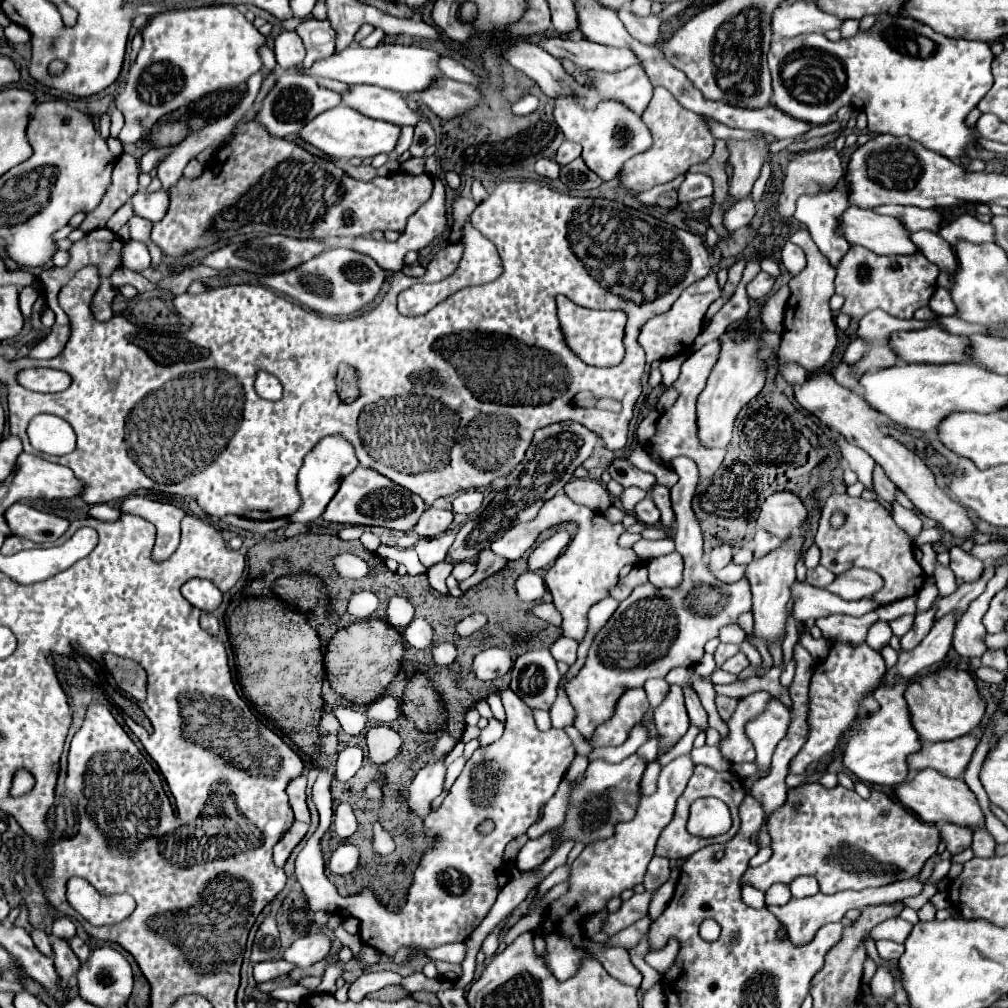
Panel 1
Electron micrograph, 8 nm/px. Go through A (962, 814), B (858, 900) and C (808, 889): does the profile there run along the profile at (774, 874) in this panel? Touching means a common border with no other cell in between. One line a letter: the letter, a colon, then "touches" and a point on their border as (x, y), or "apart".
A: touches (913, 812)
B: touches (867, 888)
C: touches (808, 875)

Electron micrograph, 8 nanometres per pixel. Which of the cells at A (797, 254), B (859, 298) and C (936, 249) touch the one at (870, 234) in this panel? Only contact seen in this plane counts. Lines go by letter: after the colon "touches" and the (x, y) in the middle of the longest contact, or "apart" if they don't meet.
A: apart
B: touches (881, 254)
C: touches (913, 242)

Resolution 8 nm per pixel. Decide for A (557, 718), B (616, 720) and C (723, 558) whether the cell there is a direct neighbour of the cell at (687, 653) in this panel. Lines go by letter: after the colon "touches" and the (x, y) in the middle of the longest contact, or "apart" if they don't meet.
A: touches (570, 704)
B: touches (613, 709)
C: touches (707, 567)

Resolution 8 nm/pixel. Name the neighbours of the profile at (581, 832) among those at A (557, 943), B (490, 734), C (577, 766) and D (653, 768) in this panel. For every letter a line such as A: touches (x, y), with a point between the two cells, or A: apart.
A: touches (618, 825)
B: apart
C: touches (583, 772)
D: touches (640, 780)

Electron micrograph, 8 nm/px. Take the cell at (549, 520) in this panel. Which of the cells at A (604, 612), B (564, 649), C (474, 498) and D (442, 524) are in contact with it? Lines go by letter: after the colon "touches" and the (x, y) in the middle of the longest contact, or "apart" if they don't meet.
A: touches (587, 617)
B: touches (571, 638)
C: apart
D: apart

